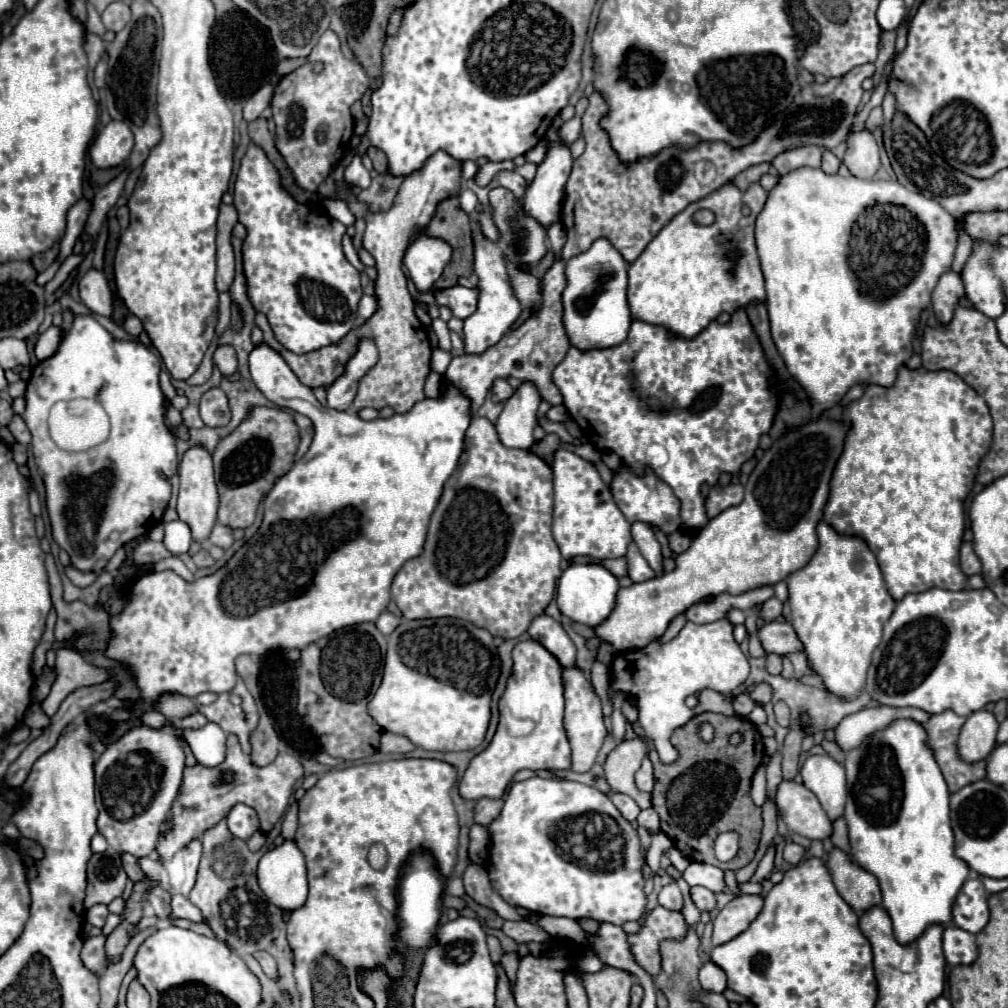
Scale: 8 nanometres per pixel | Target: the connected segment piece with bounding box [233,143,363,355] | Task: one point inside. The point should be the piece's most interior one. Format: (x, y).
(297, 276)

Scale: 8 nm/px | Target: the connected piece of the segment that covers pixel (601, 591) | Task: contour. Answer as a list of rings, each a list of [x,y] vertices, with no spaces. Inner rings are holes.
[[[571,563],[559,579],[557,605],[559,605],[561,613],[567,615],[571,621],[593,627],[593,625],[599,625],[601,621],[605,621],[605,617],[609,617],[609,613],[613,611],[613,601],[615,601],[617,589],[619,589],[617,579],[605,567],[601,567],[597,563]]]

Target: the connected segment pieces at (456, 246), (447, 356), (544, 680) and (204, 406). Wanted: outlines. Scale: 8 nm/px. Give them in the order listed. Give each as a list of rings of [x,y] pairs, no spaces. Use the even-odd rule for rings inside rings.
[[[457,197],[445,199],[429,223],[431,237],[439,237],[451,245],[453,257],[443,269],[443,277],[435,283],[435,289],[455,287],[459,277],[471,277],[473,273],[473,229],[467,213],[461,211]]]
[[[435,349],[435,351],[433,351],[433,357],[431,357],[431,369],[443,375],[451,359],[453,359],[453,355],[451,355],[449,351],[443,351],[443,349]]]
[[[533,639],[521,641],[513,649],[513,661],[515,665],[513,675],[509,677],[507,693],[499,701],[497,733],[489,747],[473,757],[459,785],[459,795],[467,801],[503,797],[513,775],[521,769],[555,771],[571,767],[571,747],[563,729],[565,699],[559,661]]]
[[[219,387],[209,389],[209,391],[201,397],[199,411],[201,411],[201,419],[203,419],[205,425],[209,425],[209,427],[227,425],[229,419],[231,419],[231,411],[229,411],[229,405],[227,405],[227,395],[225,395]]]

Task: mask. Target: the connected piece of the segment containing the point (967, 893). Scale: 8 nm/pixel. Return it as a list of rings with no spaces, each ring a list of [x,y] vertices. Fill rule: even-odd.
[[[967,879],[953,905],[953,923],[969,933],[979,933],[989,921],[987,893],[979,879]]]

